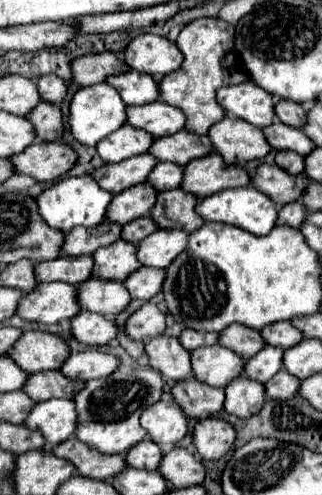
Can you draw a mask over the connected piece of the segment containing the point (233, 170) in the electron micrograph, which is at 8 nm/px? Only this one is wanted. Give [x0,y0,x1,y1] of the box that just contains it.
[181,153,251,199]

